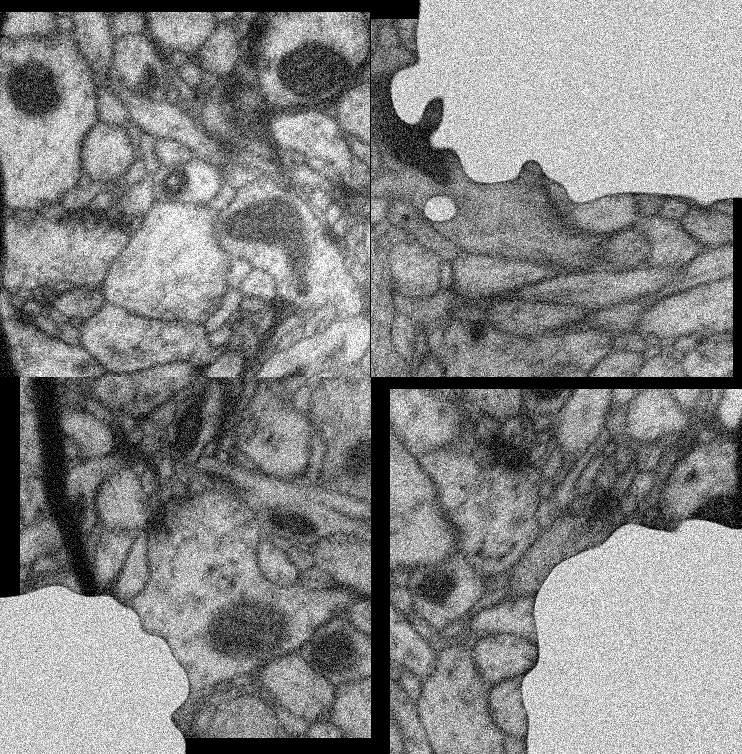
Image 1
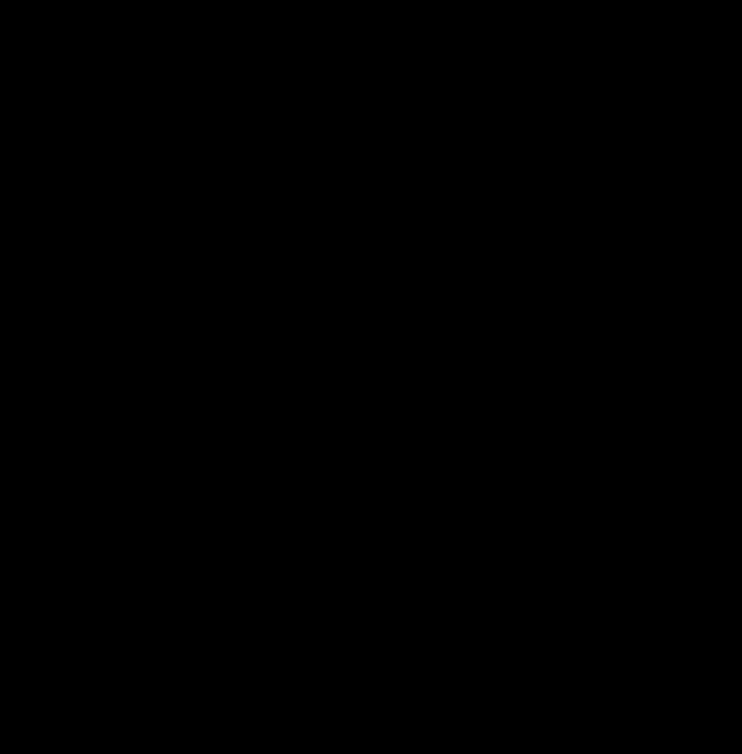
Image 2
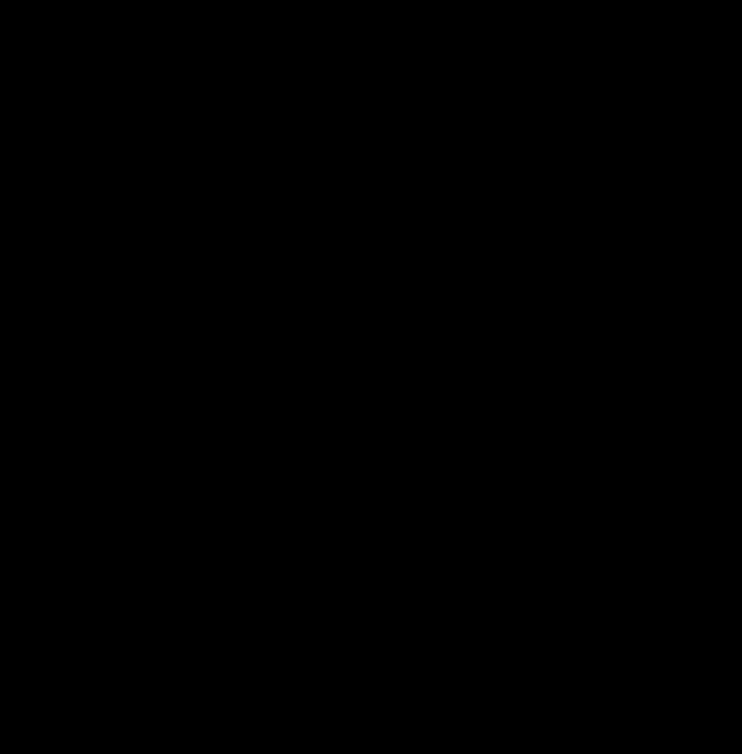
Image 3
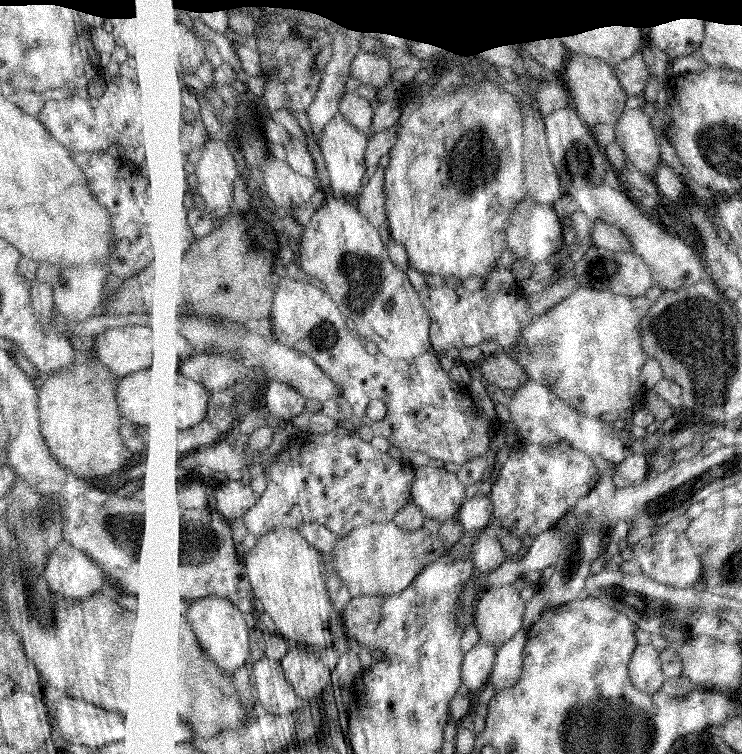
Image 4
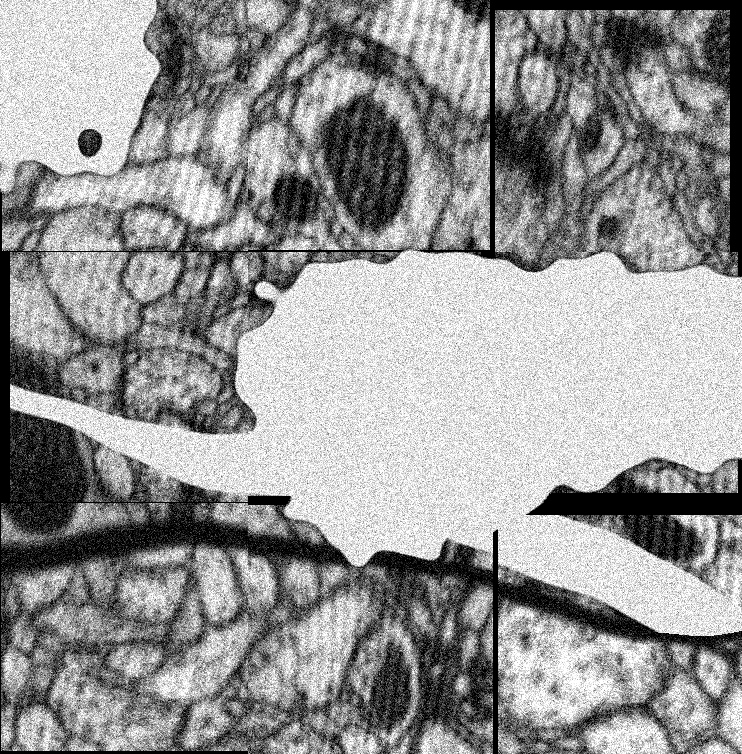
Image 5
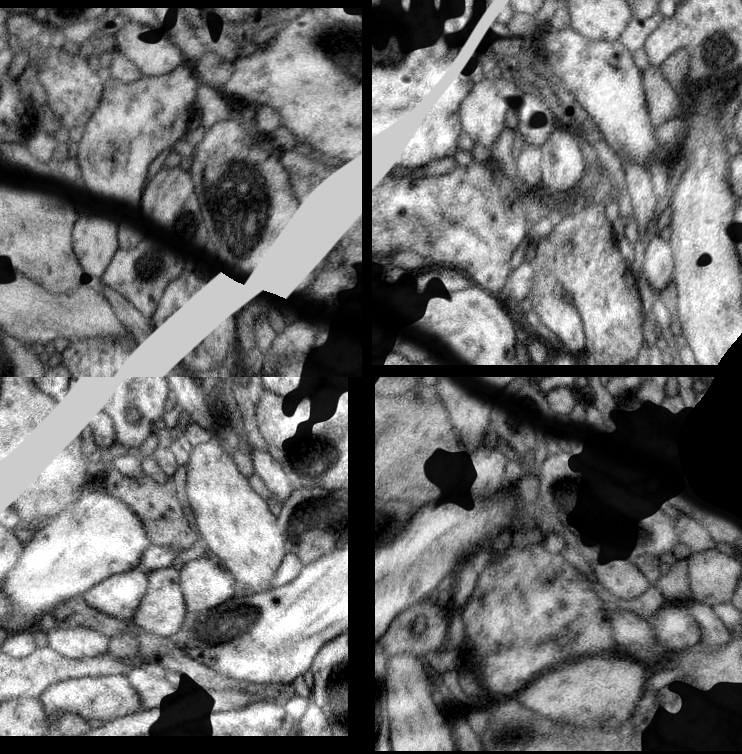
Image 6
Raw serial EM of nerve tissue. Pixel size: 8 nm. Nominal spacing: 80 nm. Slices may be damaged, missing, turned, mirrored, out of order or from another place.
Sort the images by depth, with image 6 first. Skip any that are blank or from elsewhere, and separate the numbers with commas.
6, 5, 1, 4

